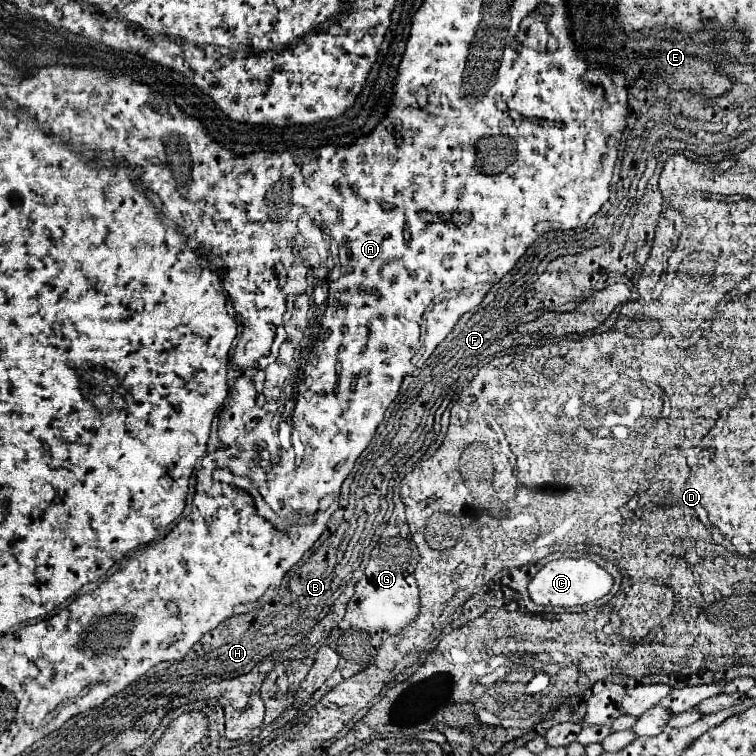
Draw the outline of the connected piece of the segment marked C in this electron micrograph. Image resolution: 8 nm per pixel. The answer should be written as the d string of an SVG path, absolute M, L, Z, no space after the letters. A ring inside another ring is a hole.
M560 558L560 560L548 562L528 584L528 592L534 604L540 604L540 606L552 604L558 608L584 606L588 602L594 602L606 596L610 588L612 588L612 576L588 558Z

